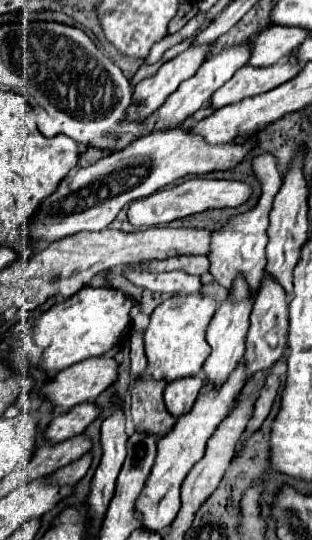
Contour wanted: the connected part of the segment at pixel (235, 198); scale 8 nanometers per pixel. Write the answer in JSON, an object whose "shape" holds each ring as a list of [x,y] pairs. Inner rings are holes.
{"shape":[[[190,178],[182,184],[158,190],[142,200],[136,200],[128,208],[128,222],[132,226],[158,226],[168,224],[172,220],[180,220],[198,212],[214,210],[214,208],[238,208],[246,204],[252,196],[252,188],[238,180],[210,180],[210,178]]]}

